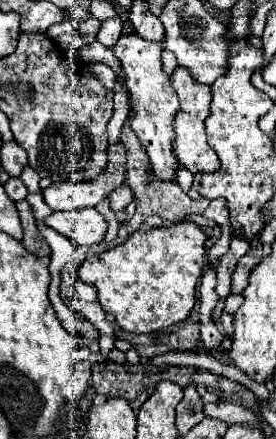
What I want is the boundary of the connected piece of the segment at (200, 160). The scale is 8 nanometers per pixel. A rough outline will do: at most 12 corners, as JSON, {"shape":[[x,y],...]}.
{"shape":[[186,67],[170,83],[180,109],[172,121],[174,155],[190,171],[218,171],[206,141],[210,87]]}

